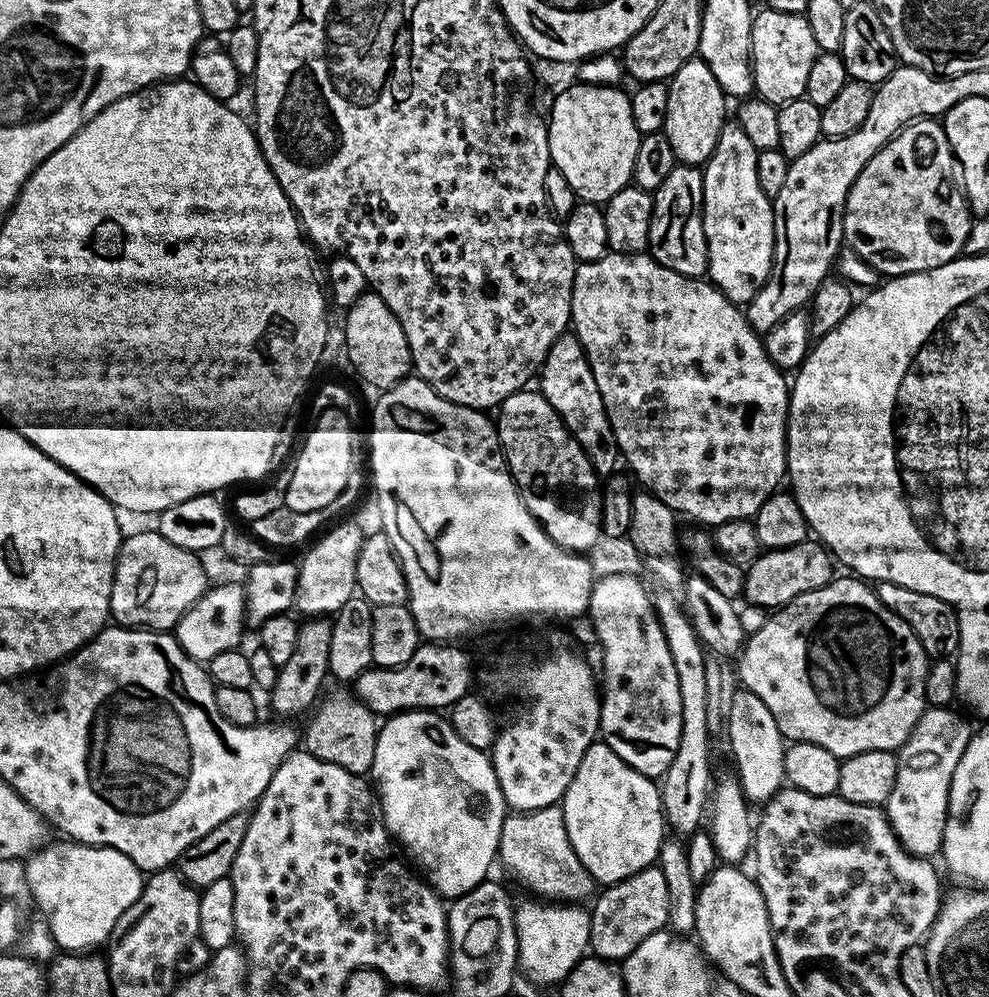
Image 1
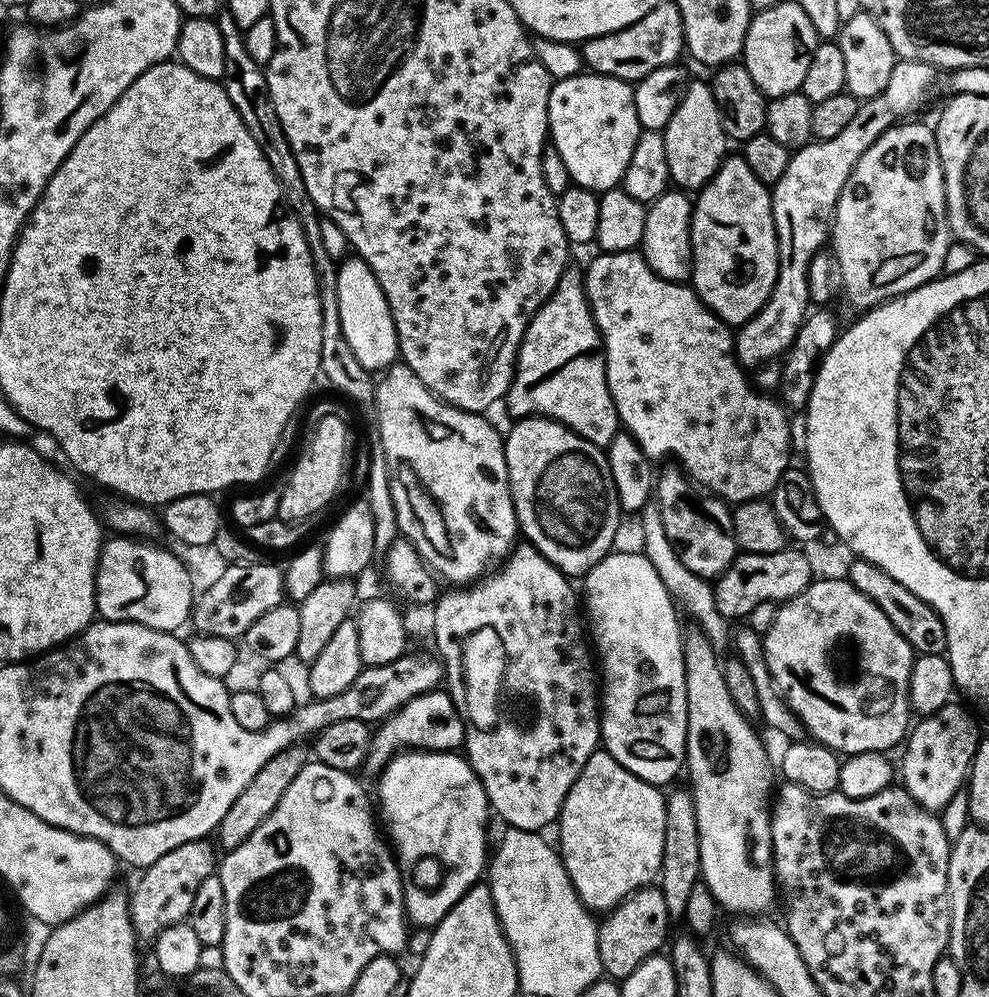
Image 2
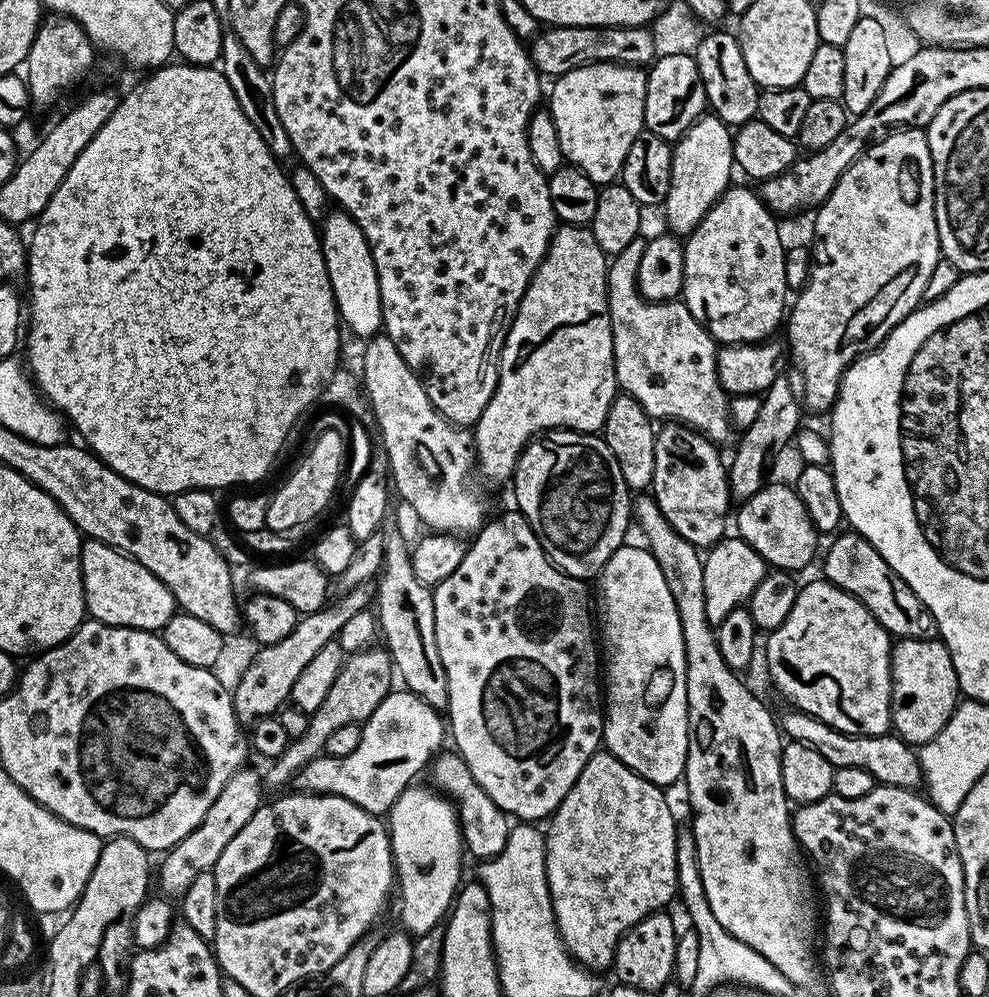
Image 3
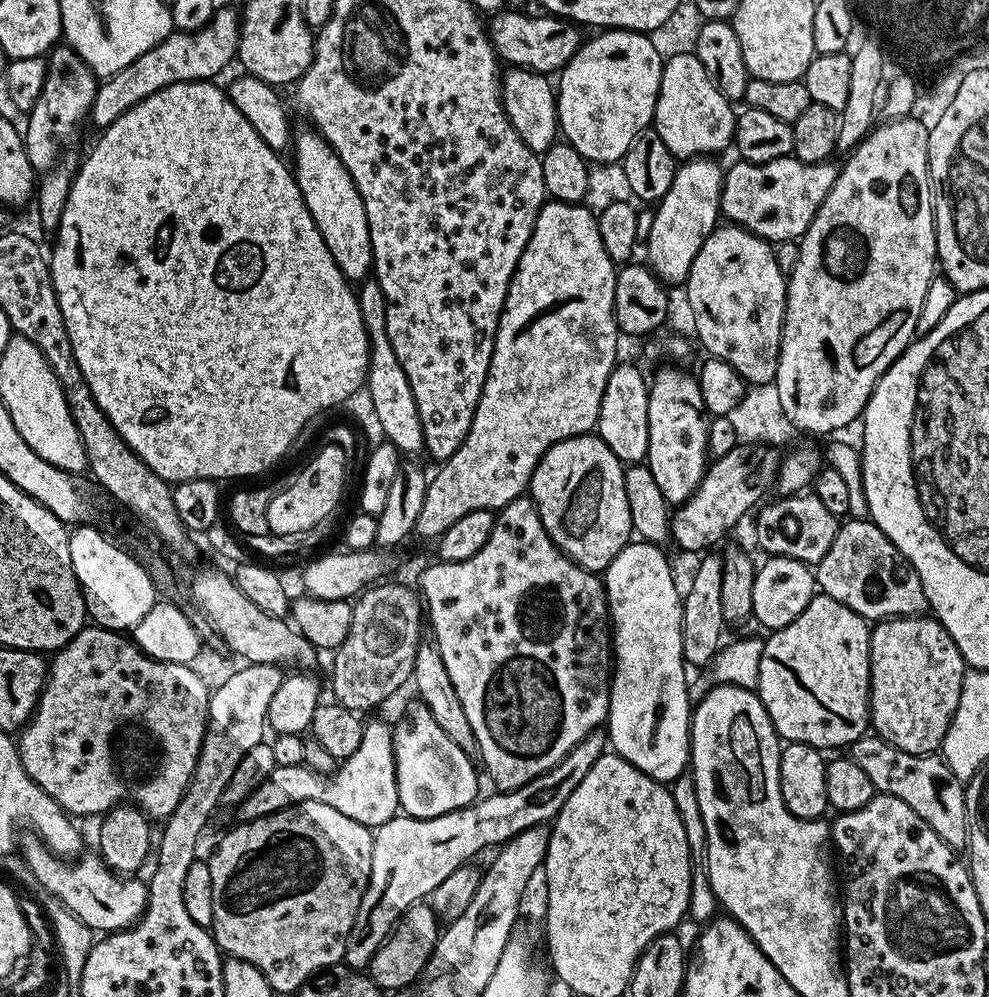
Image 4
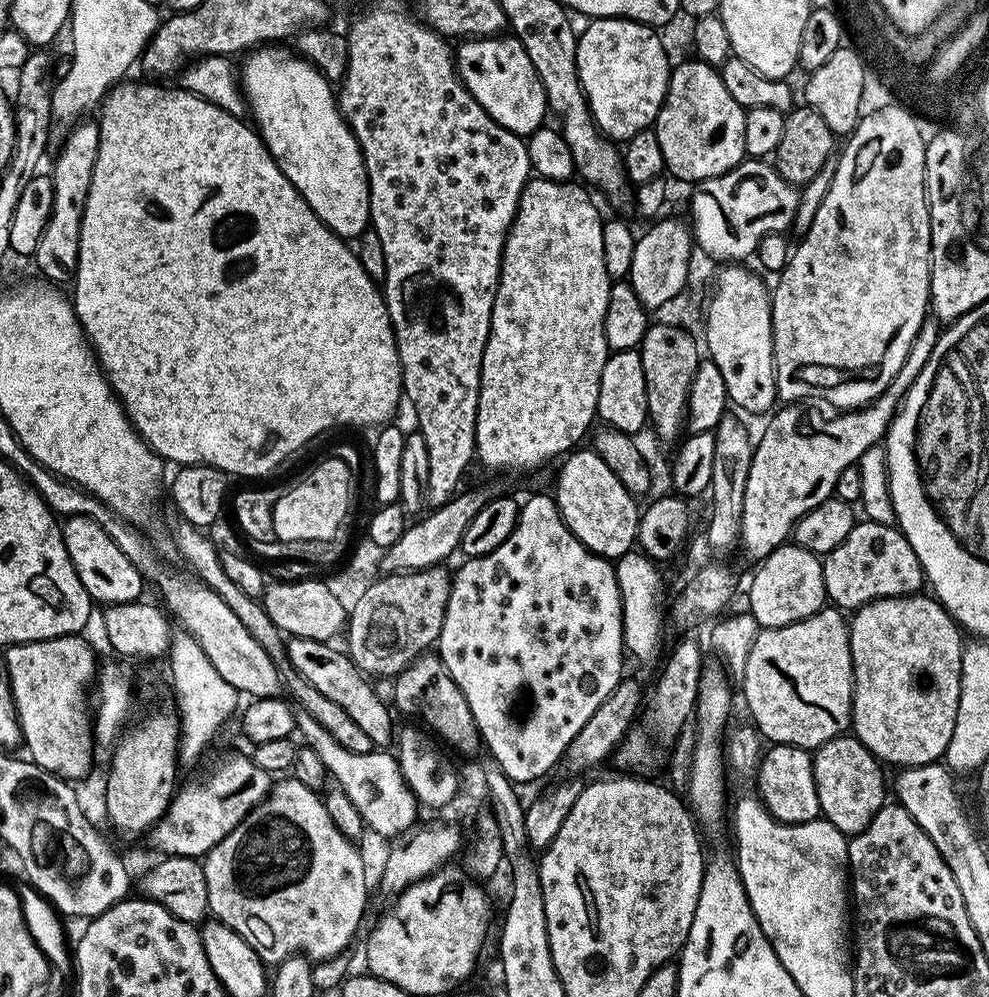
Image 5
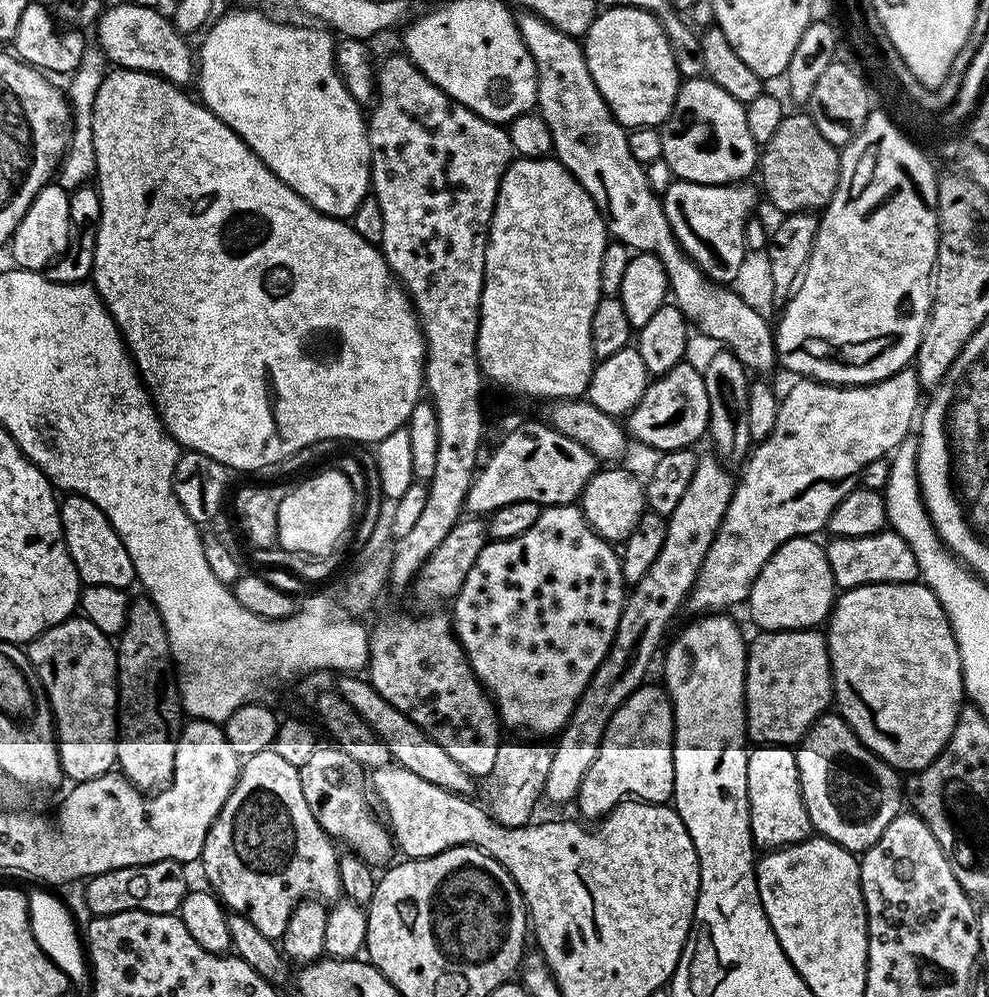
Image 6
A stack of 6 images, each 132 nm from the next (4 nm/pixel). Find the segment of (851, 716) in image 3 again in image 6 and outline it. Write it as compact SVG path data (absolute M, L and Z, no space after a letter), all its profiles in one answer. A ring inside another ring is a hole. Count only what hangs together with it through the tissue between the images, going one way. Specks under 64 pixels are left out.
M820 630L761 631L759 635L756 641L748 644L744 675L747 739L756 746L799 745L812 725L834 704L832 667L825 633Z

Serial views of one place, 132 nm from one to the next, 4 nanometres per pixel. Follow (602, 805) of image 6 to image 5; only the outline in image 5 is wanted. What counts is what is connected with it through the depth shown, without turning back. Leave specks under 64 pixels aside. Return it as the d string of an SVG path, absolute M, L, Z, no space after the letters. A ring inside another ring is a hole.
M680 640L672 648L672 653L668 656L668 661L664 664L664 669L660 672L660 677L656 680L656 685L646 696L646 707L642 712L642 720L644 716L644 728L633 726L629 729L626 737L620 741L619 747L614 753L614 761L616 760L617 769L623 770L628 774L648 774L651 768L656 768L660 764L660 752L651 744L651 740L661 740L662 743L671 745L680 737L680 731L686 727L686 723L693 715L696 699L698 698L698 686L700 685L700 674L706 667L704 656L700 653L700 644L696 640Z

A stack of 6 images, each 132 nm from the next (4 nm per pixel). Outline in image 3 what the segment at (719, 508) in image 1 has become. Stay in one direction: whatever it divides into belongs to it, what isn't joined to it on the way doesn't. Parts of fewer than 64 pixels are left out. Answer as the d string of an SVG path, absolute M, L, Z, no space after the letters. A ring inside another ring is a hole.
M640 238L634 242L630 242L630 246L626 246L626 250L622 250L617 256L611 257L608 266L608 313L610 314L610 322L612 323L612 341L614 342L614 358L616 359L616 383L619 391L625 396L635 398L642 406L642 410L646 410L646 414L651 416L653 421L687 424L688 427L704 433L709 440L721 442L720 440L726 439L731 433L733 434L734 427L729 419L730 397L728 393L724 391L723 386L718 382L718 370L716 369L716 349L718 345L716 341L712 339L710 333L694 318L694 314L690 314L690 310L684 303L665 302L662 304L653 304L641 296L638 286L636 285L636 275L638 274L638 262L642 262L642 250L644 246L645 241Z

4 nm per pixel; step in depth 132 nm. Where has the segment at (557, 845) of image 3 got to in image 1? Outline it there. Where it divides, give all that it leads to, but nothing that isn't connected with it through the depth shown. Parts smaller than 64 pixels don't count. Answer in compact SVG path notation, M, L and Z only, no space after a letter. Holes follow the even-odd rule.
M597 742L586 750L566 790L562 809L574 853L597 885L617 884L657 863L666 839L657 781L622 762L608 744Z

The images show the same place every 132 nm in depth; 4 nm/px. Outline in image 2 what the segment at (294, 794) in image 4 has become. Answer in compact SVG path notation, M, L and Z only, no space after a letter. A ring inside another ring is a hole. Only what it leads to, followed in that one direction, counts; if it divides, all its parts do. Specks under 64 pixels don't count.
M447 691L427 692L402 705L393 716L388 717L372 732L372 745L362 765L363 771L379 774L398 752L427 750L430 752L455 752L464 747L464 725L460 709Z

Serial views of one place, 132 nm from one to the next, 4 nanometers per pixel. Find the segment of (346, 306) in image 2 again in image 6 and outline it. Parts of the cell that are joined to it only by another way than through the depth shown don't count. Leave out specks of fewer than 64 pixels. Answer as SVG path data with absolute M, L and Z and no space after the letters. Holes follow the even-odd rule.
M236 8L233 12L226 13L220 21L218 20L203 33L203 36L205 36L200 48L198 44L198 67L194 77L194 84L195 87L200 87L200 93L198 93L200 103L205 104L218 118L222 118L222 122L226 122L226 126L230 126L230 130L238 133L246 142L246 146L250 146L250 150L254 150L254 154L258 154L260 161L278 179L286 182L286 186L290 186L290 190L297 192L307 204L314 206L319 212L324 212L328 216L351 218L370 192L372 151L368 141L366 116L365 113L360 113L363 112L362 106L352 97L350 90L344 84L343 78L336 69L337 41L334 39L333 33L323 26L313 26L308 22L278 20L269 16L263 10L255 12L252 8Z

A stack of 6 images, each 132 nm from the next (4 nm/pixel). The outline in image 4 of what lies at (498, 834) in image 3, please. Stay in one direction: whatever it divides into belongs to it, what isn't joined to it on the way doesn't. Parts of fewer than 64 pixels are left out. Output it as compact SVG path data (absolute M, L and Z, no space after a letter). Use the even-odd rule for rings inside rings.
M413 698L405 706L400 718L393 723L392 745L394 746L395 778L398 782L400 809L405 815L416 819L430 819L450 811L460 810L477 801L480 784L475 761L471 755L460 749L450 736L446 735L421 699Z

